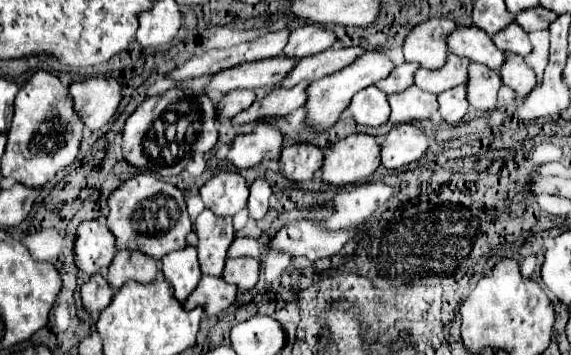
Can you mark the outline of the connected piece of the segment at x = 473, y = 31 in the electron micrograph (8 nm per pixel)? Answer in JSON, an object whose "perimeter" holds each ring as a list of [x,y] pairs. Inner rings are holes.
{"perimeter":[[[457,26],[455,32],[447,36],[447,48],[455,56],[469,58],[471,62],[485,64],[493,70],[499,70],[505,62],[505,54],[481,28],[475,26]]]}

